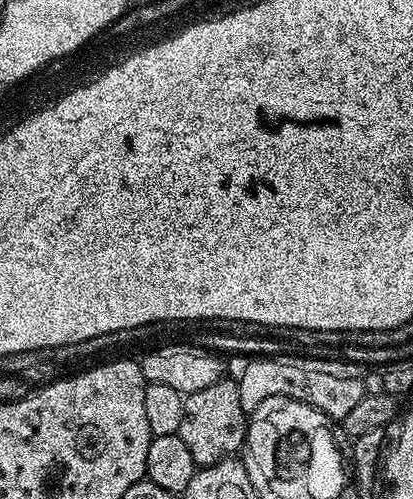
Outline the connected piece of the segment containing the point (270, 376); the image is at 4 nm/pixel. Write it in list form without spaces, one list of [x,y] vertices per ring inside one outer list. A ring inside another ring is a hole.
[[[292,355],[280,356],[254,356],[241,369],[241,377],[236,378],[239,387],[239,403],[243,403],[246,414],[253,413],[263,399],[272,397],[290,397],[296,401],[307,403],[319,411],[323,411],[331,419],[343,419],[347,411],[352,411],[355,403],[365,397],[365,373],[362,366],[353,364],[352,361],[338,361],[328,356],[322,357],[291,357]]]

